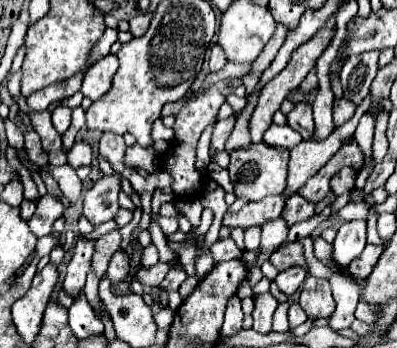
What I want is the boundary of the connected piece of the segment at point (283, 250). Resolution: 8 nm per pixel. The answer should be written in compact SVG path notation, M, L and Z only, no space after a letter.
M285 242L281 244L269 258L269 262L277 270L287 270L289 266L307 266L305 256L303 256L303 246L301 242Z

